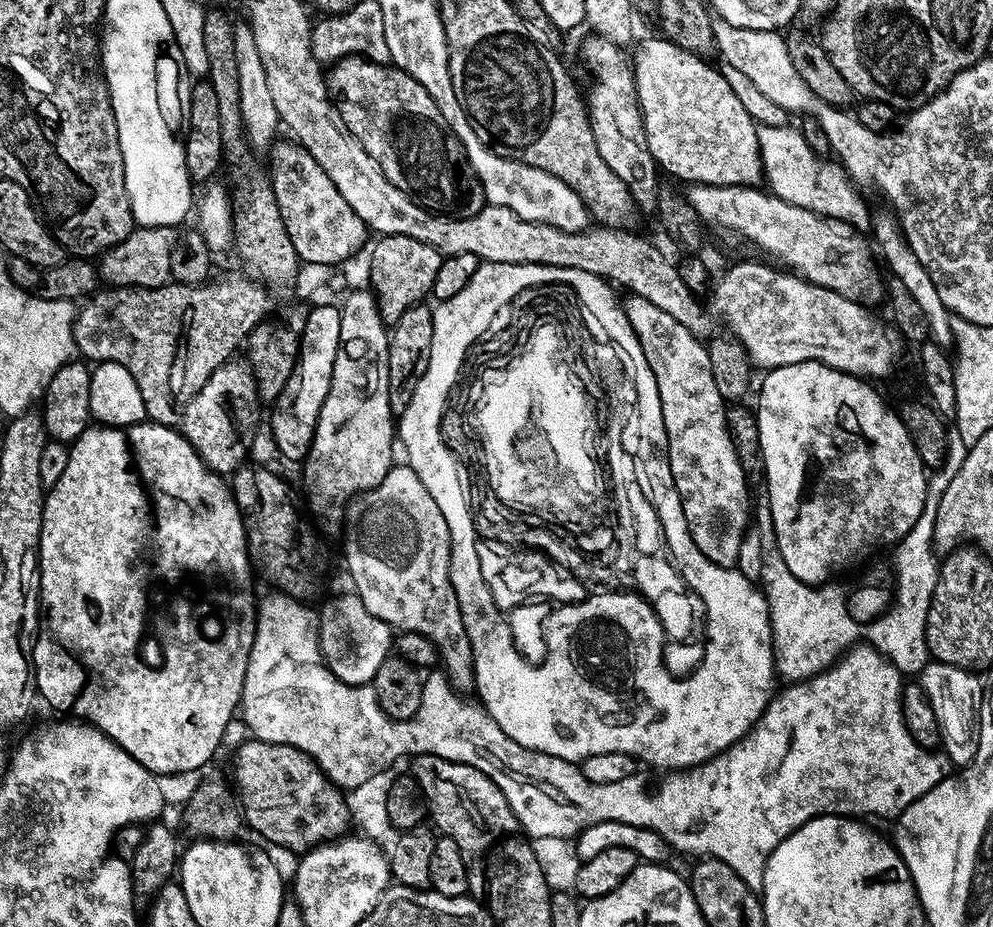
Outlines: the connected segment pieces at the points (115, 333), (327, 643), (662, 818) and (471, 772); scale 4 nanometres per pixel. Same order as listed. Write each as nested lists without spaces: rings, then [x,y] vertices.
[[[247,274],[239,275],[198,285],[169,282],[160,288],[112,286],[107,289],[109,292],[97,291],[85,303],[89,304],[77,311],[76,321],[72,324],[76,351],[88,362],[118,362],[118,366],[126,366],[134,382],[138,382],[138,390],[142,390],[147,419],[157,424],[179,425],[190,398],[206,386],[218,366],[233,359],[235,352],[232,351],[247,341],[254,326],[265,323],[270,299],[268,289]]]
[[[355,594],[336,596],[328,600],[318,612],[320,618],[320,653],[324,665],[334,673],[339,680],[347,684],[371,684],[374,674],[378,674],[378,666],[386,662],[386,658],[394,652],[394,629],[382,618],[374,618],[366,606],[362,606],[362,598]]]
[[[867,642],[857,643],[826,671],[819,672],[817,676],[811,676],[809,680],[792,682],[784,686],[788,688],[781,687],[773,695],[756,725],[739,742],[731,744],[726,751],[717,754],[713,760],[708,760],[705,764],[699,764],[693,768],[669,771],[667,774],[661,775],[664,776],[661,780],[647,780],[643,774],[637,774],[630,778],[622,778],[618,782],[600,784],[600,823],[613,820],[656,831],[668,844],[669,849],[676,851],[677,848],[680,852],[689,852],[692,858],[705,856],[718,858],[722,862],[726,862],[726,866],[730,866],[730,870],[734,870],[734,874],[738,874],[738,878],[742,878],[742,882],[746,882],[746,886],[750,886],[752,892],[763,893],[764,871],[770,854],[787,836],[794,834],[794,830],[798,830],[806,822],[819,816],[846,816],[849,818],[889,816],[889,818],[895,818],[904,813],[906,806],[910,806],[910,802],[918,802],[918,798],[922,798],[922,794],[926,794],[931,788],[938,786],[938,782],[944,780],[946,775],[945,757],[943,755],[940,755],[941,757],[935,756],[938,755],[935,751],[920,746],[906,728],[906,722],[903,721],[902,681],[900,682],[900,680],[902,680],[902,674],[877,648]]]
[[[417,755],[411,761],[410,775],[420,789],[424,803],[428,805],[428,816],[440,836],[454,838],[458,851],[462,853],[462,862],[466,862],[467,895],[480,898],[486,892],[486,861],[488,853],[497,843],[513,835],[517,831],[516,815],[510,810],[510,802],[482,774],[482,770],[474,770],[474,766],[455,764],[446,758]]]

